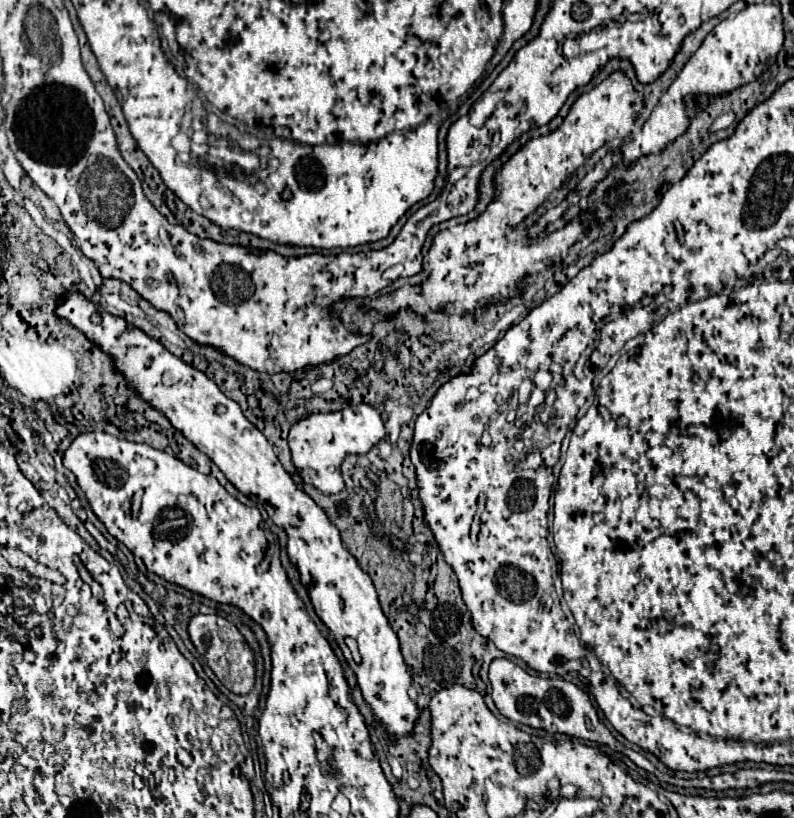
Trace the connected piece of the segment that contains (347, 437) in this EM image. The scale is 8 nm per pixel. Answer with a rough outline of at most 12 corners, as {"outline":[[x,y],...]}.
{"outline":[[369,404],[311,414],[289,431],[291,460],[323,494],[345,488],[341,462],[385,438]]}

